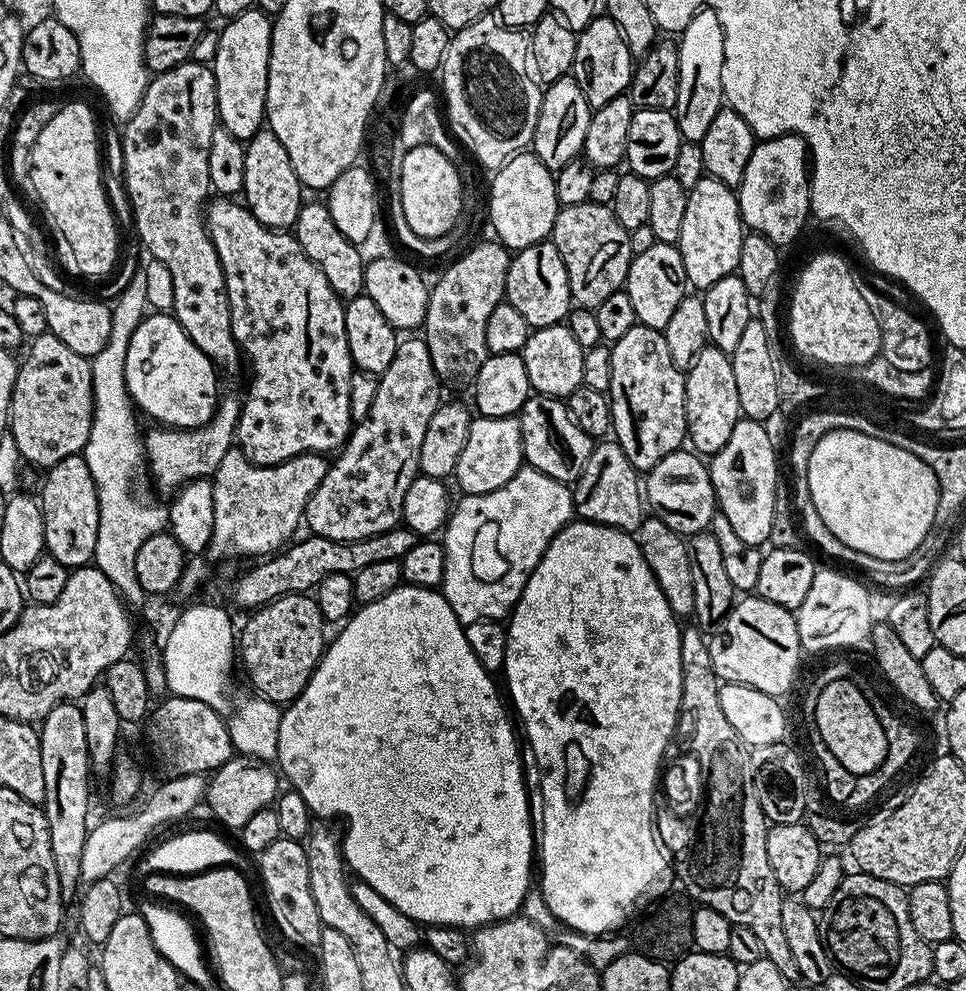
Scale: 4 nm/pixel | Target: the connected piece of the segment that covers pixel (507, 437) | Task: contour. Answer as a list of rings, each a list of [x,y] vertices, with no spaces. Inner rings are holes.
[[[477,415],[470,426],[470,434],[466,434],[466,446],[456,463],[454,481],[465,496],[477,496],[498,490],[514,478],[514,474],[525,463],[524,447],[522,446],[522,430],[516,416],[482,416]]]

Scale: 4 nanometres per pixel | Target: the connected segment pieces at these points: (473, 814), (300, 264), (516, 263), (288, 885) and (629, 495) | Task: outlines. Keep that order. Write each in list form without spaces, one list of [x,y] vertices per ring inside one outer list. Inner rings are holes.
[[[401,586],[386,594],[386,598],[378,598],[378,602],[357,607],[340,630],[336,641],[325,647],[320,663],[313,670],[300,697],[283,709],[275,757],[283,779],[285,776],[292,783],[289,785],[302,794],[302,798],[306,798],[306,806],[317,817],[345,816],[348,819],[348,833],[345,831],[342,836],[347,867],[355,875],[357,872],[363,883],[378,890],[382,898],[398,898],[402,914],[412,920],[424,926],[447,924],[449,928],[475,930],[517,915],[530,887],[528,879],[532,872],[534,876],[534,829],[530,814],[525,811],[528,799],[522,748],[516,745],[516,732],[508,721],[509,709],[502,699],[501,689],[500,692],[496,689],[492,681],[495,680],[493,673],[482,670],[478,658],[474,658],[470,645],[466,643],[464,625],[454,610],[450,610],[450,602],[446,602],[443,591],[435,588]]]
[[[220,194],[209,199],[206,204],[206,227],[208,236],[212,239],[214,250],[222,262],[224,281],[228,291],[228,305],[230,306],[230,318],[232,319],[232,333],[238,342],[241,353],[246,357],[246,364],[252,367],[252,381],[248,384],[248,397],[243,397],[240,405],[240,420],[236,424],[235,443],[256,464],[280,464],[283,460],[289,460],[300,456],[304,452],[318,452],[332,454],[344,447],[344,441],[348,439],[353,427],[352,403],[350,402],[350,378],[354,371],[350,346],[346,338],[346,322],[344,321],[345,301],[336,295],[336,291],[326,282],[326,274],[302,250],[302,246],[296,241],[295,235],[288,230],[267,228],[243,203],[235,204],[227,195]]]
[[[541,242],[529,248],[519,249],[509,259],[504,295],[507,303],[512,304],[514,310],[518,310],[518,314],[522,314],[522,318],[526,318],[529,329],[549,328],[552,324],[561,323],[567,317],[568,309],[573,307],[574,301],[566,278],[566,266],[551,242]]]
[[[278,839],[270,842],[266,850],[258,854],[260,880],[264,883],[264,896],[268,899],[268,912],[276,928],[292,944],[315,949],[324,933],[314,894],[310,894],[310,870],[306,862],[306,850],[299,840]]]
[[[604,438],[593,443],[590,458],[582,466],[582,474],[572,488],[572,507],[581,520],[617,528],[634,534],[646,515],[646,501],[642,495],[642,480],[636,468],[622,454],[622,446],[615,439]]]

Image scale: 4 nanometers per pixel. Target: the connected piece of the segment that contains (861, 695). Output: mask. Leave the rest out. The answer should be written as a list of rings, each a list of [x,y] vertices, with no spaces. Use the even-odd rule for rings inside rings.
[[[842,679],[826,686],[818,697],[816,720],[830,752],[857,777],[874,771],[884,761],[886,734],[870,706],[865,689],[854,683],[851,679]]]

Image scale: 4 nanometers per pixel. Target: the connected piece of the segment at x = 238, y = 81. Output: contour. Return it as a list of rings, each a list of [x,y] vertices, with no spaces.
[[[253,6],[231,17],[225,28],[219,29],[218,50],[211,62],[216,79],[216,115],[219,127],[230,130],[234,138],[245,142],[266,124],[266,90],[270,86],[268,63],[272,49],[273,21],[269,13]]]

